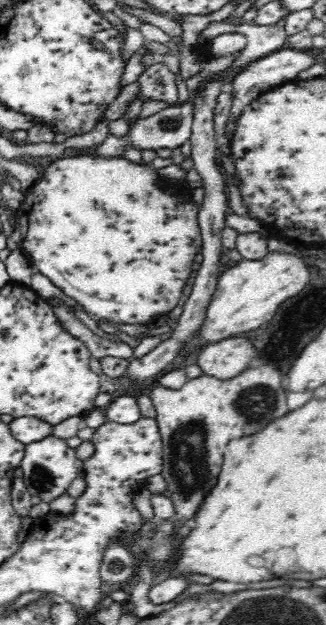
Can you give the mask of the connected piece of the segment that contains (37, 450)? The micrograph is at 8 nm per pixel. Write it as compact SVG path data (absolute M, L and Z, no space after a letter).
M48 436L38 442L31 442L26 445L25 455L21 460L20 468L23 473L23 481L32 496L40 496L43 502L33 505L27 516L32 519L41 519L50 510L49 502L56 496L64 494L72 480L78 478L79 461L75 449L68 446L66 439Z

